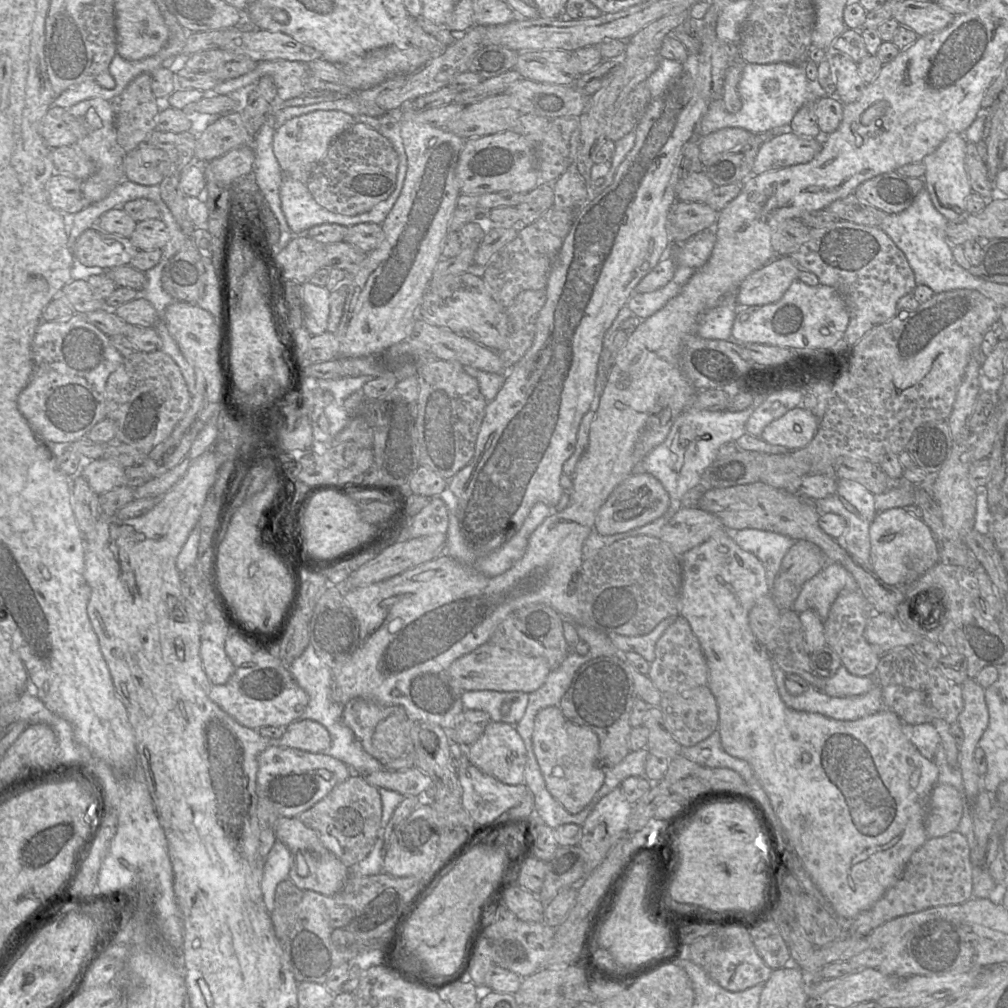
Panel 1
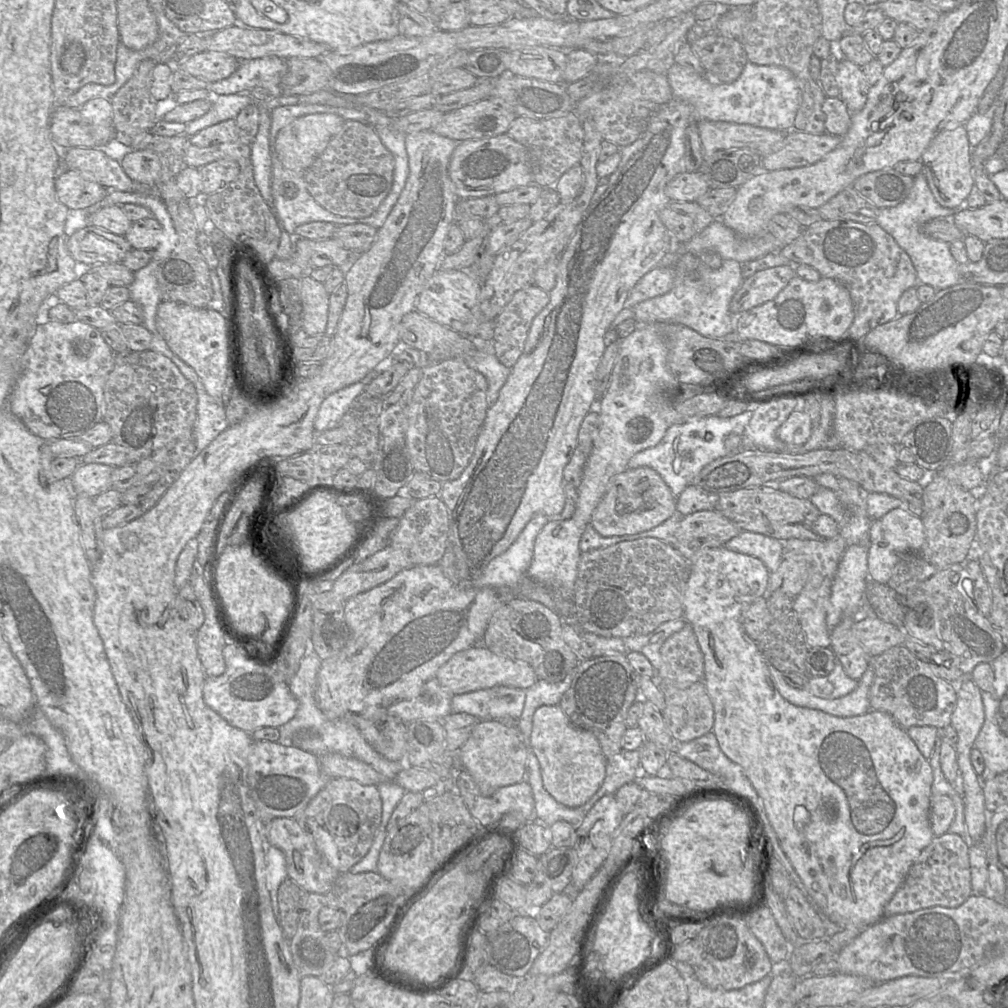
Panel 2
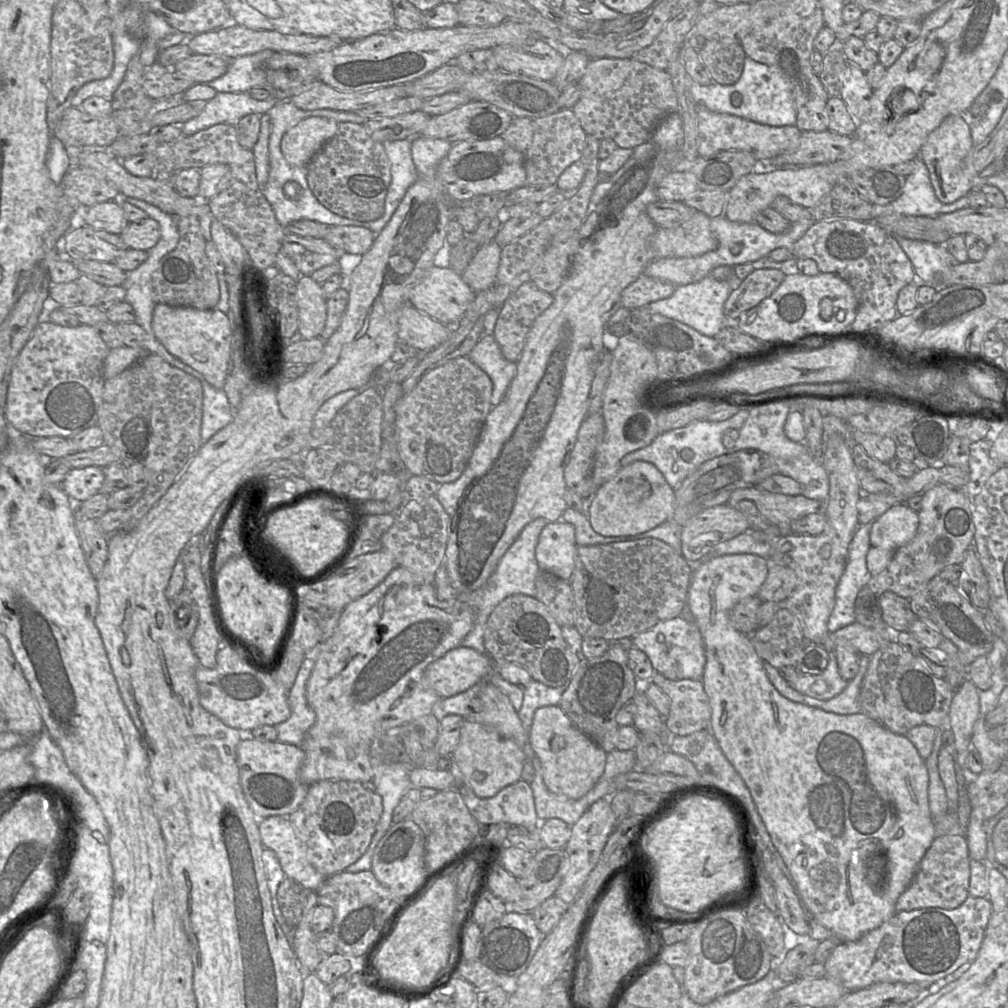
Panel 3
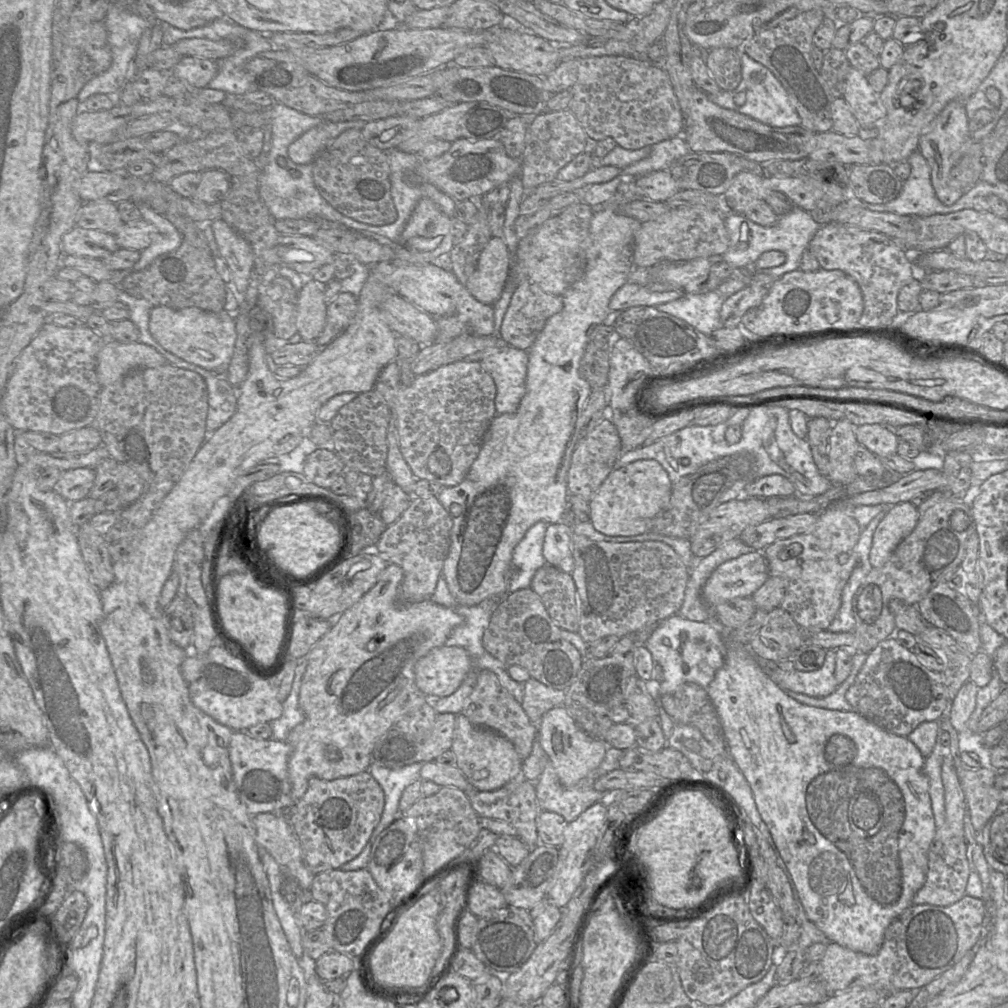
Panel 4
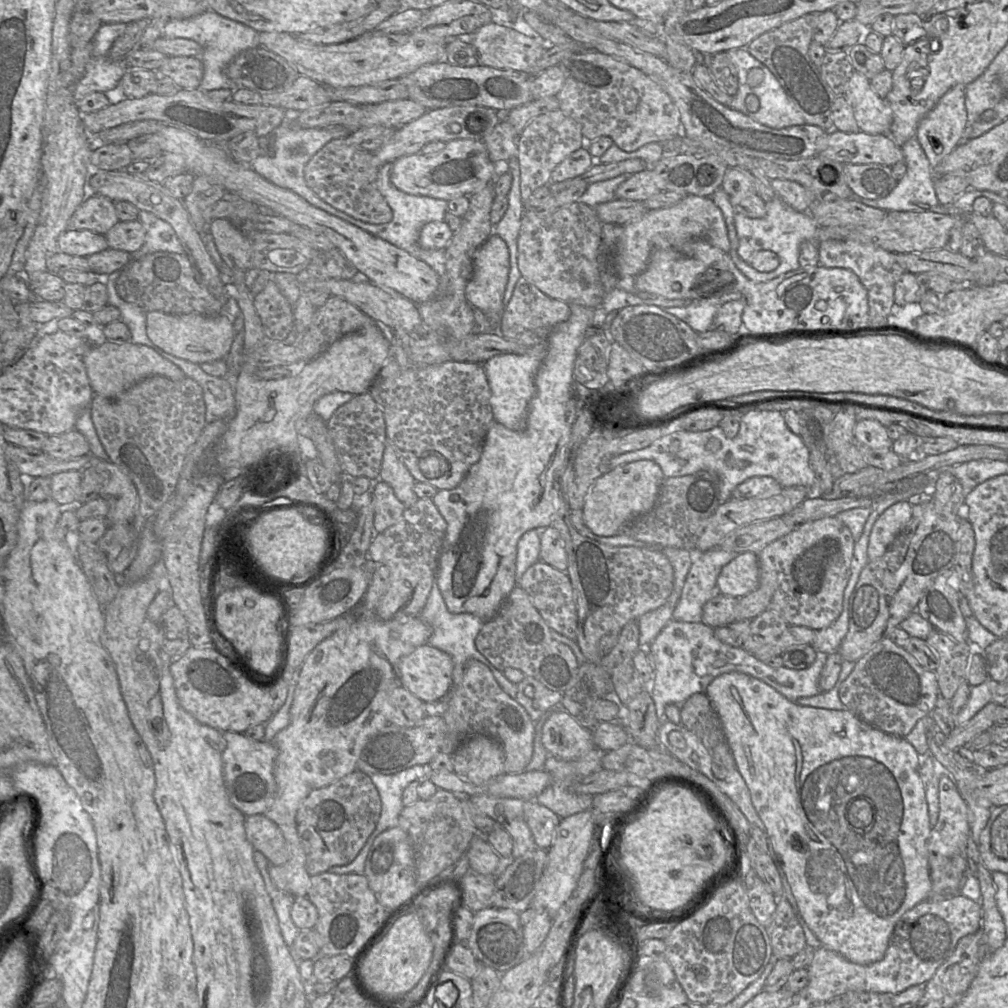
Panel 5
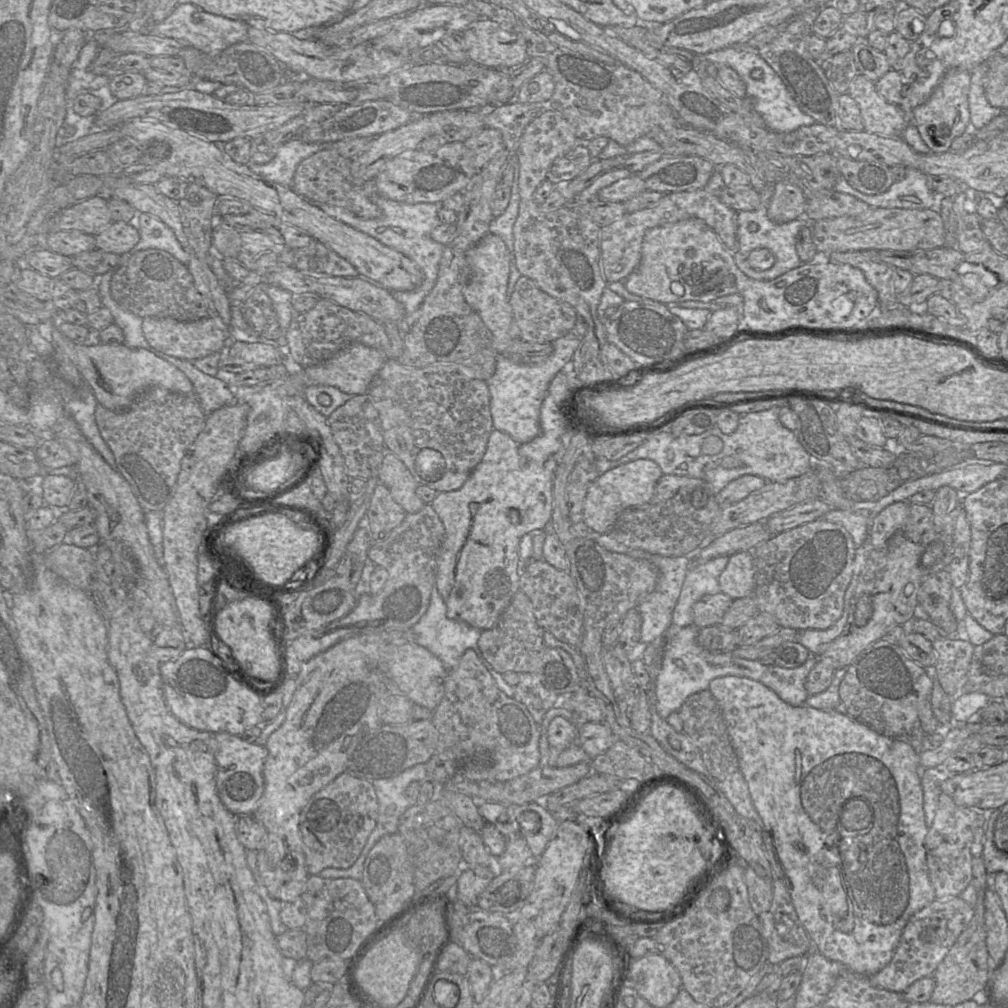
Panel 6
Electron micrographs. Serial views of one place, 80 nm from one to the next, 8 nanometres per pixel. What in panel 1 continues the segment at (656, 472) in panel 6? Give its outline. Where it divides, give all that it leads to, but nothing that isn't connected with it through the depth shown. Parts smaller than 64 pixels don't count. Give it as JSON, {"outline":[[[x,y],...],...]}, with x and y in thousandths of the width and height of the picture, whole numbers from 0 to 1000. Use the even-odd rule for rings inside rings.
{"outline":[[[643,469],[626,470],[608,485],[595,503],[589,525],[595,531],[622,528],[655,514],[664,500],[664,490],[652,474]]]}

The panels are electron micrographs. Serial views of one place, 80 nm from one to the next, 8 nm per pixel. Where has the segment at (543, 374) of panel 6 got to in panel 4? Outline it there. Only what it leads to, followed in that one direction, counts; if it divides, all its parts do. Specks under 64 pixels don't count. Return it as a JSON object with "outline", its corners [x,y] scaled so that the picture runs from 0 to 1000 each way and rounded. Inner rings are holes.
{"outline":[[[500,342],[476,361],[492,383],[492,411],[510,410],[522,388],[524,349]]]}

